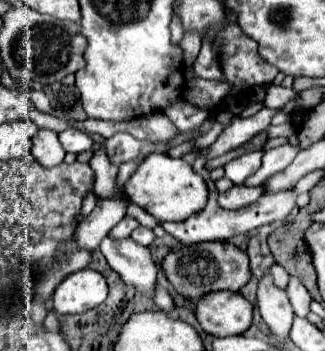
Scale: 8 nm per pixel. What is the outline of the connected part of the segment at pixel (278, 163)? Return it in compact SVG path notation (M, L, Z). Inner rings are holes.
M290 144L264 151L260 170L246 180L246 186L260 186L268 176L284 170L294 160L296 152L298 152L298 146L290 146Z

